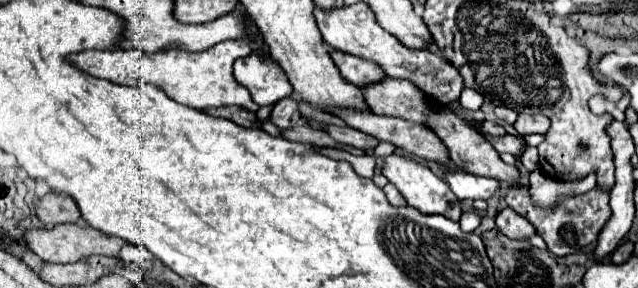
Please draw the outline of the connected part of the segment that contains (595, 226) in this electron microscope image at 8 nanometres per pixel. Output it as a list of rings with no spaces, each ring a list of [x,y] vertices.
[[[513,183],[509,187],[509,191],[505,193],[505,201],[509,207],[513,207],[515,211],[521,211],[535,227],[535,231],[543,237],[543,241],[547,243],[547,249],[553,255],[569,255],[575,253],[577,249],[585,249],[589,245],[593,245],[601,233],[601,229],[605,227],[607,219],[611,217],[611,207],[609,207],[609,191],[601,189],[601,187],[593,187],[587,193],[581,195],[573,195],[553,207],[537,207],[531,201],[531,193],[527,185],[521,183]]]

